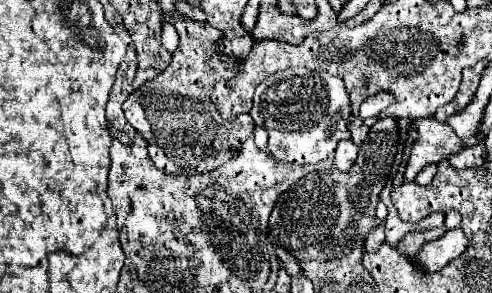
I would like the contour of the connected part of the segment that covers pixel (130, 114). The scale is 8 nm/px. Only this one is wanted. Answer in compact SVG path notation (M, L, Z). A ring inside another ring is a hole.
M180 18L174 22L180 36L180 46L172 56L172 64L152 82L134 90L124 102L124 116L148 144L148 156L158 170L164 174L192 174L204 172L204 166L218 168L232 160L242 144L253 133L253 126L247 130L245 113L228 122L218 116L216 106L210 100L214 84L222 78L232 78L242 70L240 58L228 58L216 52L220 30L208 22L194 22Z

